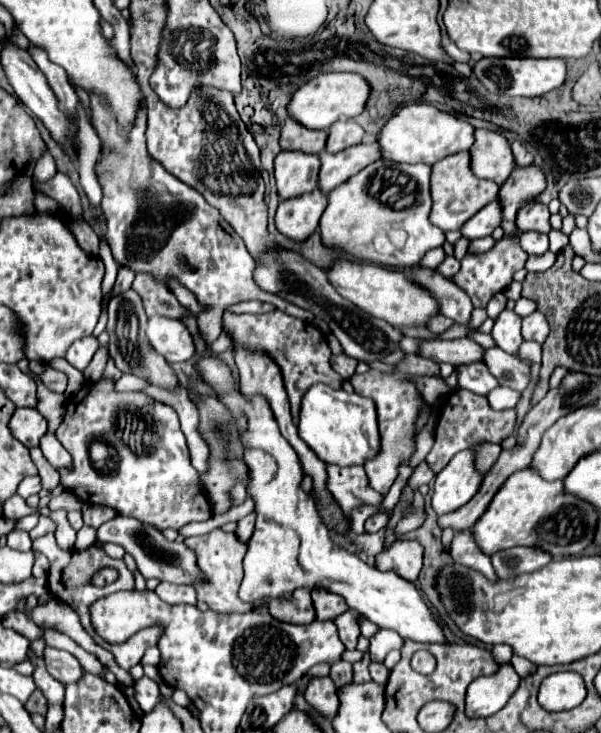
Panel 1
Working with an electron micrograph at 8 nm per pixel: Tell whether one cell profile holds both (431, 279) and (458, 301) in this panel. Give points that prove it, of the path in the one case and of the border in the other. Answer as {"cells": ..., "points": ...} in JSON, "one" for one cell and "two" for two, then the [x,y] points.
{"cells":"one","points":[[447,291]]}

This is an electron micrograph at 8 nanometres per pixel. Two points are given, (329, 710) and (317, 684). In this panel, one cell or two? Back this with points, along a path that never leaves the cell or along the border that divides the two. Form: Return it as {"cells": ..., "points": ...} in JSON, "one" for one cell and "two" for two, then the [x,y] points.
{"cells":"one","points":[[320,697]]}

